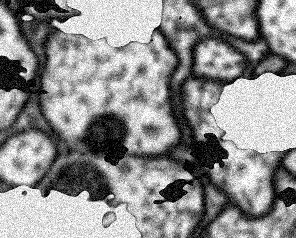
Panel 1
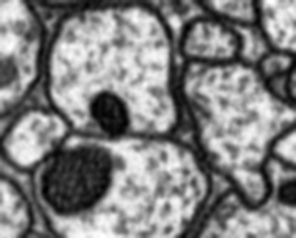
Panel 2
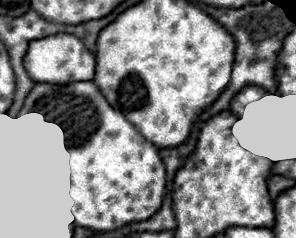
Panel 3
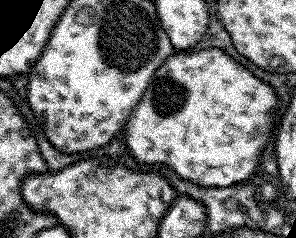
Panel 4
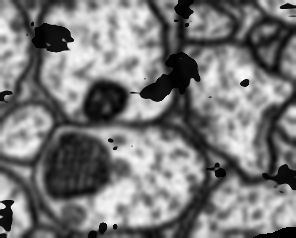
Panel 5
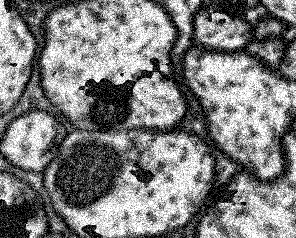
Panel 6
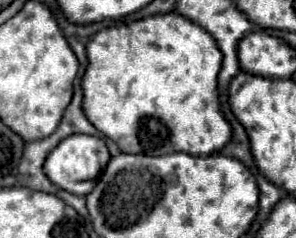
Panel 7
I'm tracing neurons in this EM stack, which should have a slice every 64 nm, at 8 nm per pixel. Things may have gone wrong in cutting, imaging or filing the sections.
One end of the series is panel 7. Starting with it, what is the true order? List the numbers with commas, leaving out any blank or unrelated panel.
7, 6, 1, 5, 4, 3, 2

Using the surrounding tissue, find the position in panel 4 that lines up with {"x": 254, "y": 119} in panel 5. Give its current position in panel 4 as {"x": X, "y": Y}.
{"x": 73, "y": 218}

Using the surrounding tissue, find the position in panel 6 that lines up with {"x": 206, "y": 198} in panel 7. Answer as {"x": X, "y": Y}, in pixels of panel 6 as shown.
{"x": 169, "y": 173}

